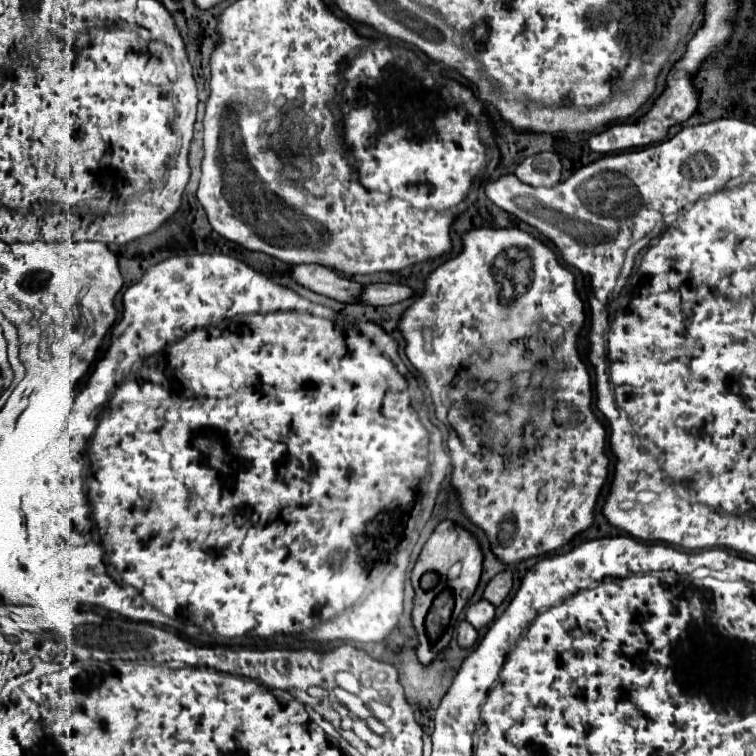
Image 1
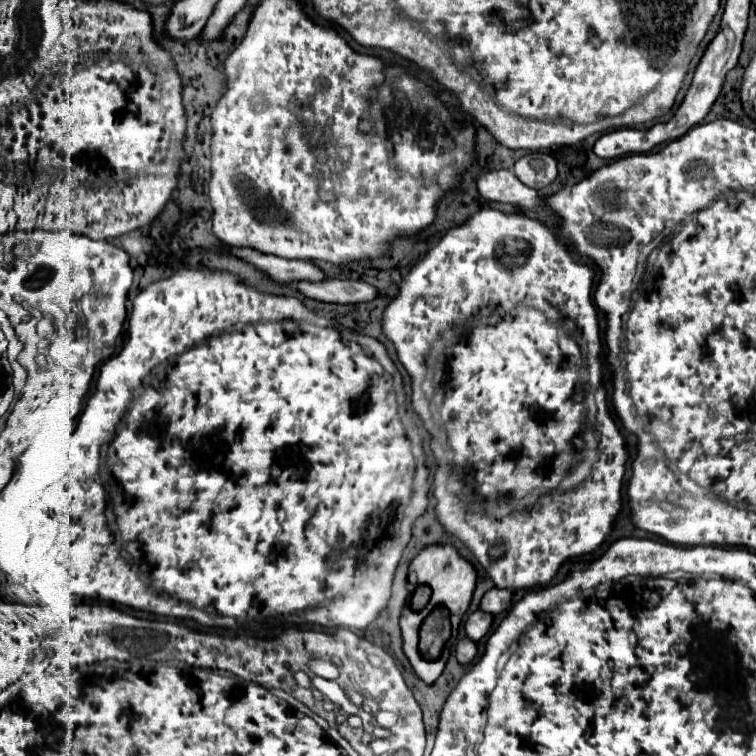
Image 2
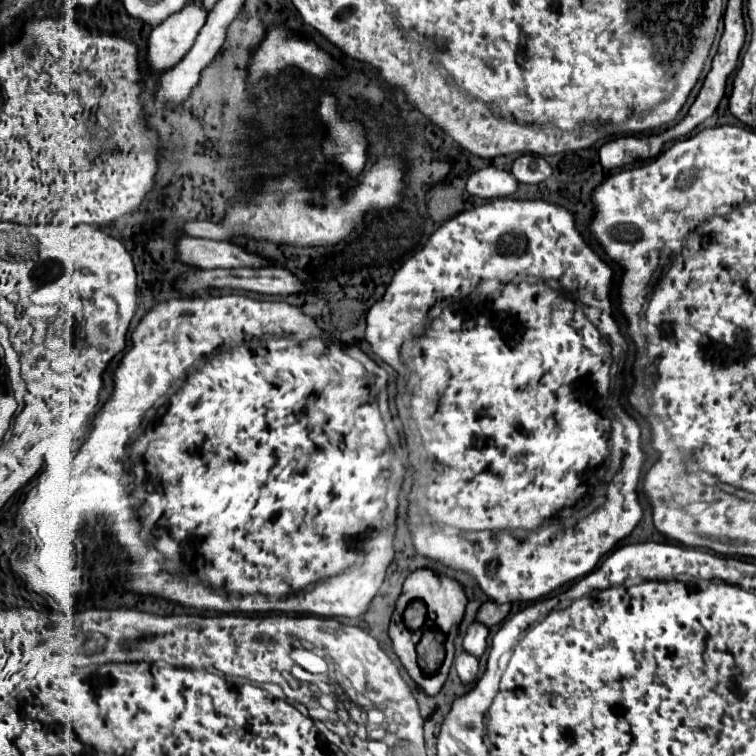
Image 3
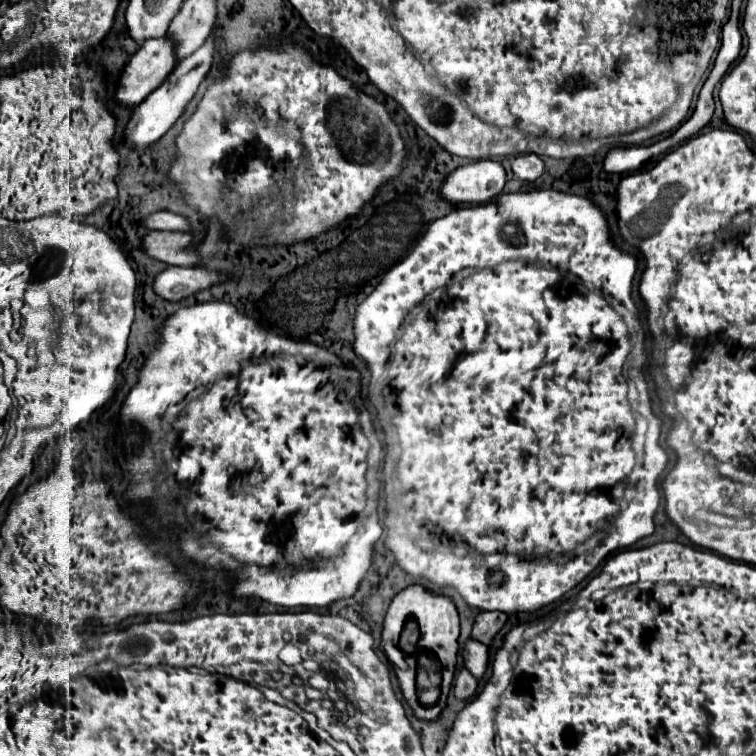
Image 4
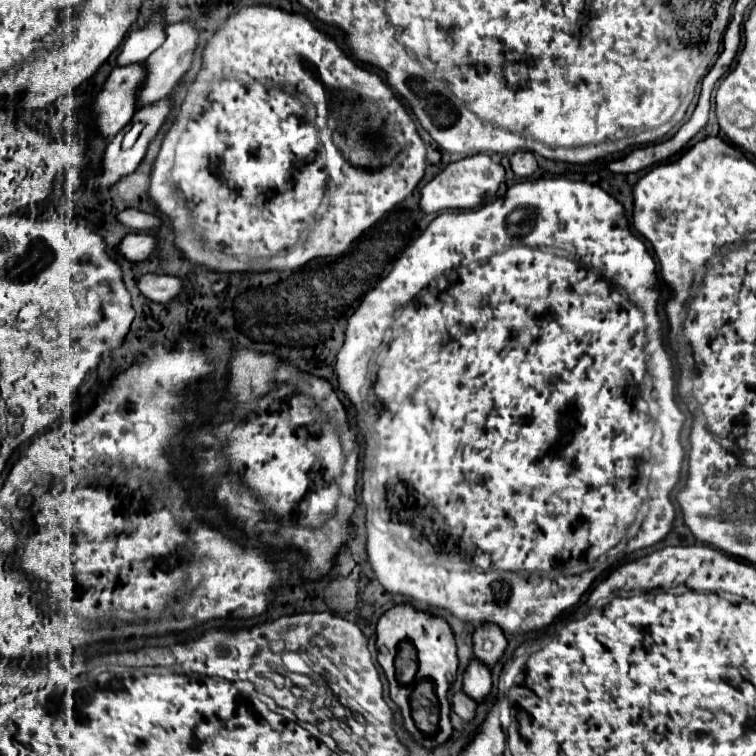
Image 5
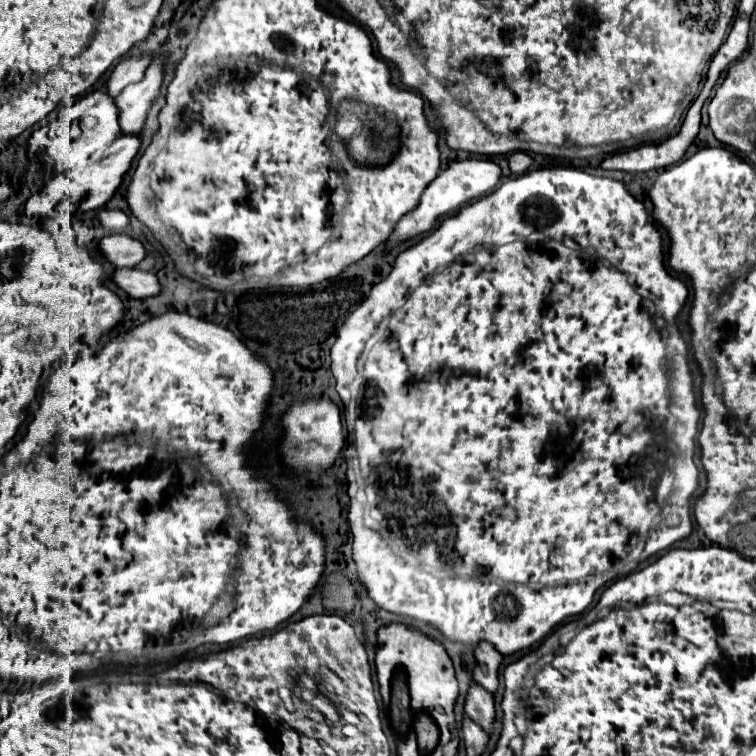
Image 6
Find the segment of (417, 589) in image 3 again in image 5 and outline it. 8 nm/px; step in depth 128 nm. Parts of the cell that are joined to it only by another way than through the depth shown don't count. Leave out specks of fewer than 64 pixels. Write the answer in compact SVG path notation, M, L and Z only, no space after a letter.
M402 602L402 604L396 604L394 608L386 610L380 620L378 620L378 628L376 628L376 636L378 636L378 646L386 646L390 648L390 654L394 654L394 648L398 646L398 642L402 640L412 640L416 650L418 650L418 678L422 676L428 676L434 680L436 684L436 694L440 698L440 708L442 708L442 714L440 714L440 724L438 724L438 730L436 734L430 736L430 746L438 746L442 742L448 740L450 732L452 732L452 726L450 726L450 720L448 720L448 712L450 712L450 704L448 704L448 690L454 682L454 676L456 676L456 668L458 668L458 658L456 658L456 642L454 642L454 632L450 628L450 624L446 622L446 618L442 616L432 616L430 612L422 612L422 610L416 610L414 606L410 606L408 602Z

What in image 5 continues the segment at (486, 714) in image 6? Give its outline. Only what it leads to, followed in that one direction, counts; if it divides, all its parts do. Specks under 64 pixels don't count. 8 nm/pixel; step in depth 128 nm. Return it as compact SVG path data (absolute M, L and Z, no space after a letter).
M472 658L468 668L464 670L464 692L474 696L474 700L482 700L492 688L490 670L478 658Z

